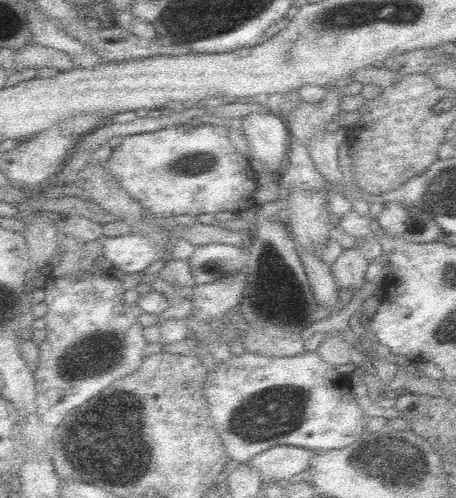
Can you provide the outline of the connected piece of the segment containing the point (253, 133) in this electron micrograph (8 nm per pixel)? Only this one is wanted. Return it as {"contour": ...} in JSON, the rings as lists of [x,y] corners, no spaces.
{"contour":[[[248,114],[235,122],[239,131],[246,134],[250,142],[250,154],[264,162],[278,176],[285,165],[290,132],[284,120],[276,114]]]}

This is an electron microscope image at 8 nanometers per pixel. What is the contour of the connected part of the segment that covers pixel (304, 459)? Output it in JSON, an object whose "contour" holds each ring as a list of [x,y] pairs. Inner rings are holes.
{"contour":[[[272,446],[268,452],[260,452],[250,463],[256,467],[264,480],[278,480],[294,476],[306,470],[312,462],[314,452],[310,448],[292,448],[292,446]]]}

